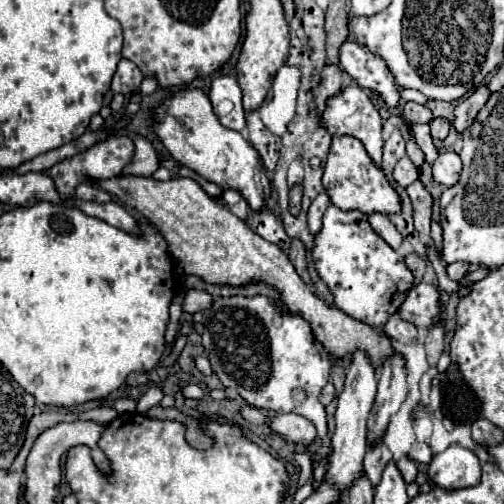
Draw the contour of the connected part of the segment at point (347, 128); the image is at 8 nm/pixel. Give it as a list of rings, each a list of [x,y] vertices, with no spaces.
[[[357,84],[347,86],[339,96],[331,98],[327,104],[327,110],[323,112],[323,124],[327,126],[327,130],[333,136],[353,136],[359,138],[367,150],[367,154],[371,156],[371,160],[379,166],[381,164],[381,148],[383,148],[383,138],[381,138],[381,116],[377,112],[377,108],[373,106],[371,98],[365,94],[363,88],[359,88]]]

